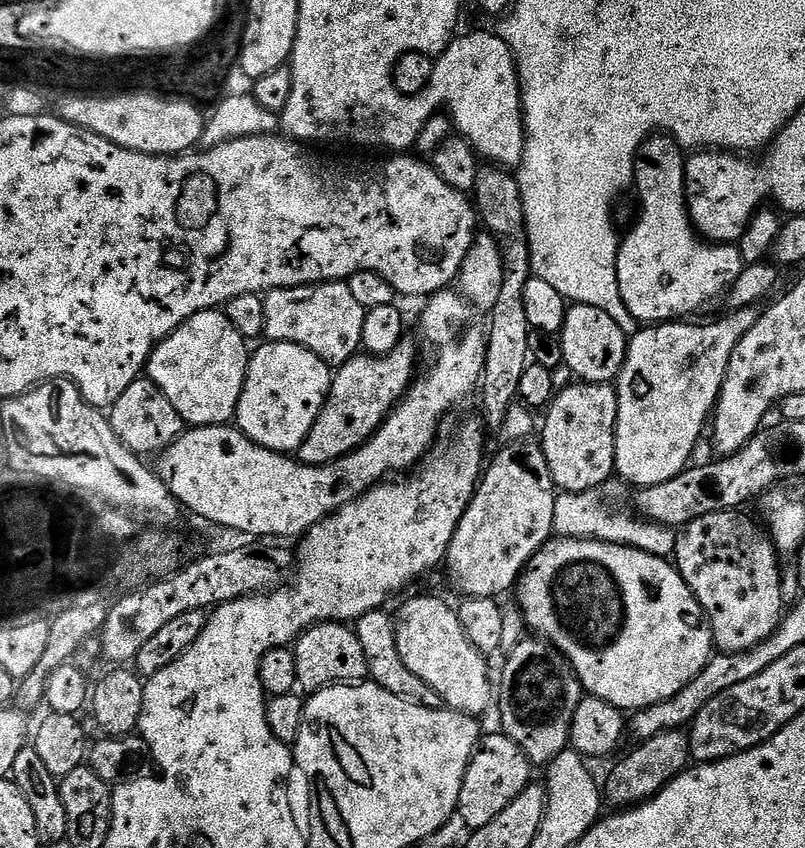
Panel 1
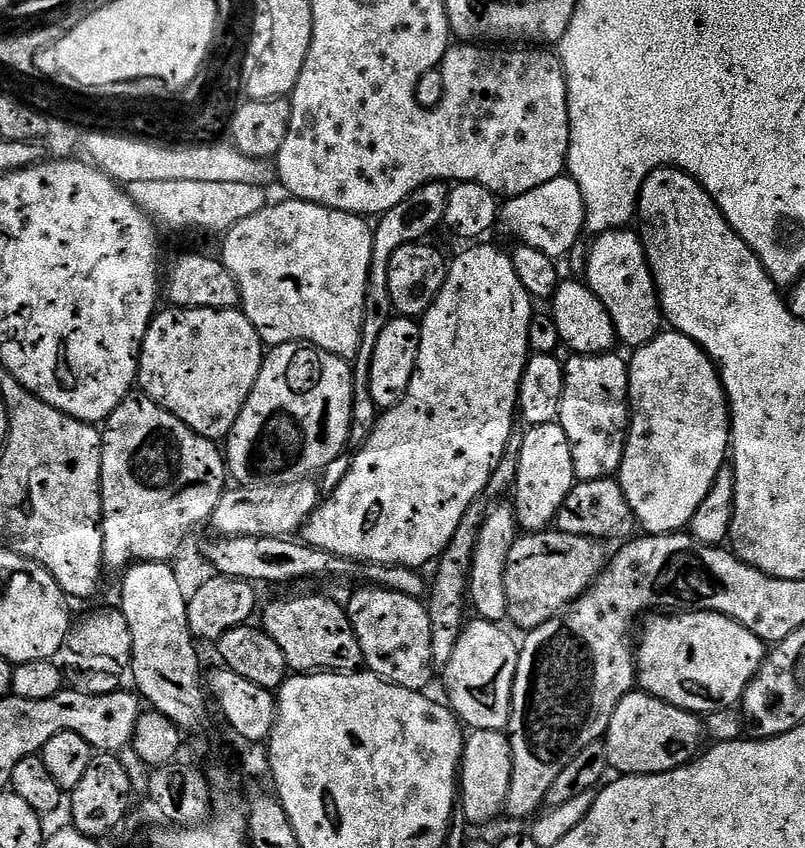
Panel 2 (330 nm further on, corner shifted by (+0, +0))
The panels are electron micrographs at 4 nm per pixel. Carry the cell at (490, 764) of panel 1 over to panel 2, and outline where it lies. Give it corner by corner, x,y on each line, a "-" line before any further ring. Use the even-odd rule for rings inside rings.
472,730
464,742
458,773
458,808
472,824
488,824
505,815
514,770
512,741
503,731

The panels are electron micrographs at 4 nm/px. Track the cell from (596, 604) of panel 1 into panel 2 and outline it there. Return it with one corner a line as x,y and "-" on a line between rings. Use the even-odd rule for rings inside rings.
684,610
679,614
657,616
660,616
657,620
649,622
648,629
640,640
640,648
638,644
634,652
639,687
654,698
697,714
717,712
739,705
744,699
744,691
747,690
748,684
765,662
765,641
759,640
737,620
717,612

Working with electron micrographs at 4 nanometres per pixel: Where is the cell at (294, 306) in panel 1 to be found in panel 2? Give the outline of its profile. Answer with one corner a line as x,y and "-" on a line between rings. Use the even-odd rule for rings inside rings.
284,198
281,204
269,203
258,214
223,233
222,262
240,291
239,307
265,345
310,344
343,360
355,361
358,346
362,346
362,314
372,265
373,231
373,225
355,212

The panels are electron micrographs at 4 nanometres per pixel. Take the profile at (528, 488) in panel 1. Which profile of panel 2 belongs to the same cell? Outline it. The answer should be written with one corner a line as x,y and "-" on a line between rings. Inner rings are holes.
557,422
554,424
533,424
524,432
522,454
518,458
518,470
514,493
514,511
517,525
525,533
543,532
550,524
550,508
548,512
548,496
554,498
557,505
566,502
572,485
577,483
574,474
574,458
570,450
570,438
566,438
566,430

